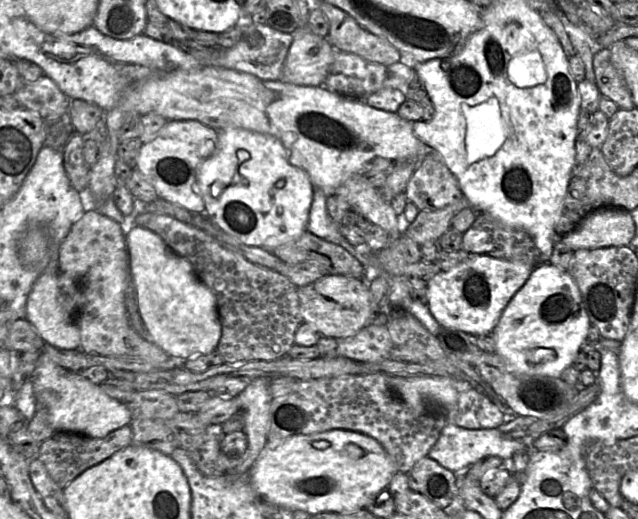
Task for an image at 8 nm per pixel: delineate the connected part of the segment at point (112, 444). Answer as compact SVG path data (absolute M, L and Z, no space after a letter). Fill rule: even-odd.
M129 425L118 428L102 438L92 438L70 432L57 432L41 442L39 458L44 463L51 478L60 488L64 489L85 470L108 459L132 443L133 435Z

